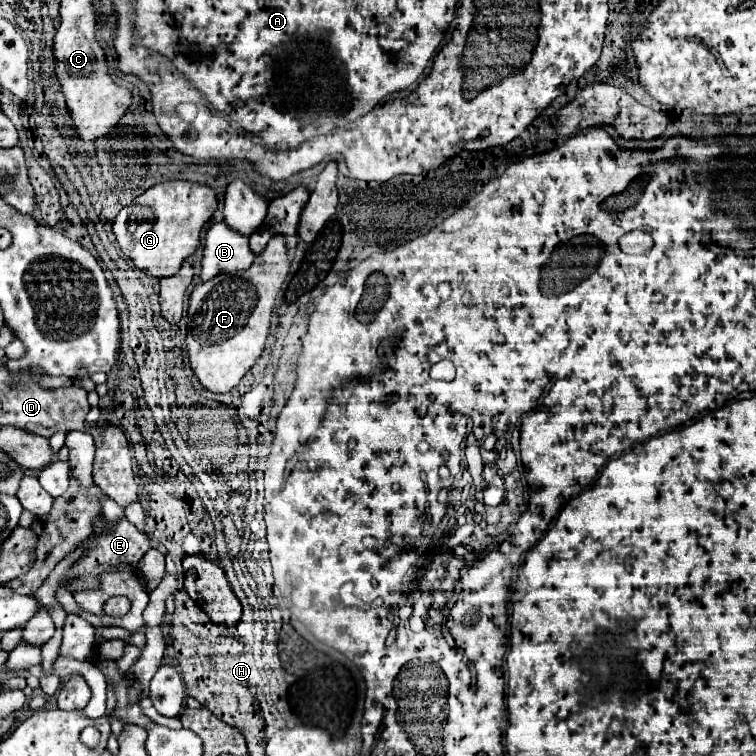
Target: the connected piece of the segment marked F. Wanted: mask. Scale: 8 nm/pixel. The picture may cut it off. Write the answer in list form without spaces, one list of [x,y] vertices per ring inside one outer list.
[[[278,235],[268,241],[266,249],[260,255],[256,255],[256,259],[248,271],[216,275],[216,277],[212,277],[212,281],[196,285],[196,289],[190,295],[190,303],[188,303],[186,347],[188,347],[190,367],[196,375],[196,379],[202,383],[202,387],[206,387],[212,393],[228,393],[230,389],[234,389],[240,383],[244,373],[248,373],[250,367],[254,365],[254,361],[262,355],[264,343],[268,337],[268,329],[270,329],[272,305],[280,291],[280,285],[284,283],[284,279],[288,275],[288,269],[290,269],[288,249],[286,249],[284,237]]]

